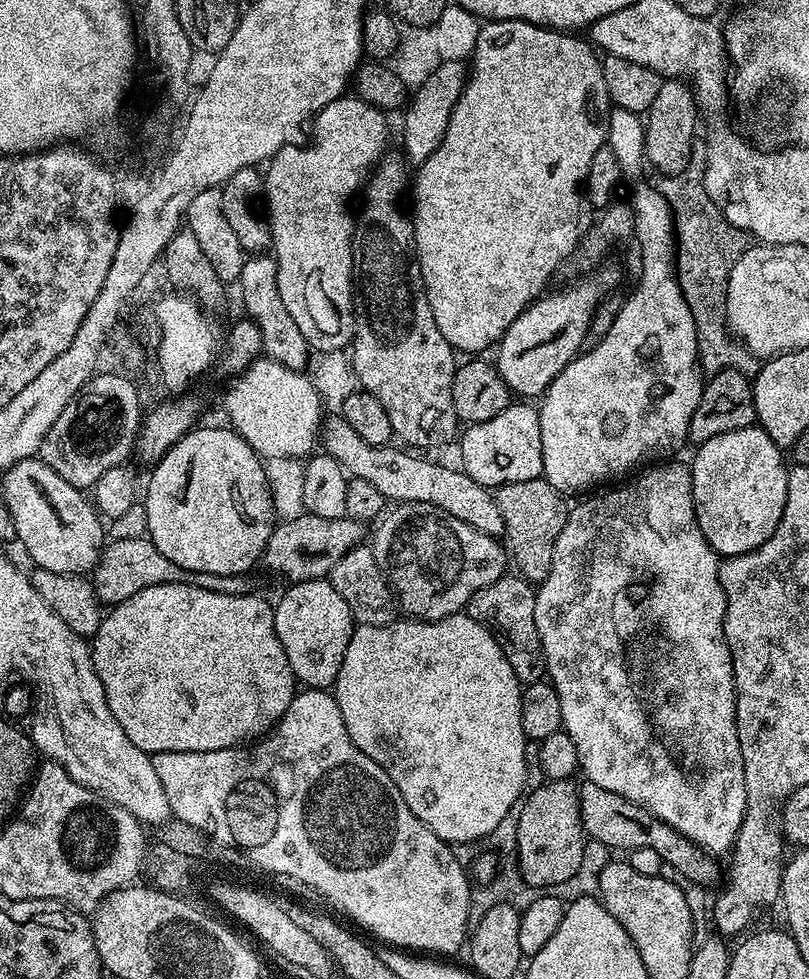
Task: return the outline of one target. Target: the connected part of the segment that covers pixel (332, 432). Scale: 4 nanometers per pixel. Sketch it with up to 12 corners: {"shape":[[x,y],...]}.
{"shape":[[325,415],[323,451],[385,501],[426,502],[503,537],[495,495],[459,467],[370,446]]}

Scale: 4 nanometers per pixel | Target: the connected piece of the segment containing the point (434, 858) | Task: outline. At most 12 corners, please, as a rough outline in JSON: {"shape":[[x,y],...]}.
{"shape":[[297,691],[251,746],[157,752],[176,820],[380,942],[465,947],[469,873]]}

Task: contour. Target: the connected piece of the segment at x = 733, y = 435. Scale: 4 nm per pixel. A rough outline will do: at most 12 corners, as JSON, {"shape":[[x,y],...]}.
{"shape":[[759,426],[690,460],[706,542],[762,546],[786,506],[785,453]]}

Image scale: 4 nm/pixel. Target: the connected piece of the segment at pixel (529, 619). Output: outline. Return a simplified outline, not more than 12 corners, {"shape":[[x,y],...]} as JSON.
{"shape":[[500,576],[470,598],[521,685],[539,684],[546,658],[534,623],[536,588]]}

